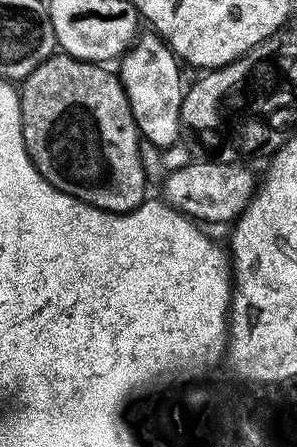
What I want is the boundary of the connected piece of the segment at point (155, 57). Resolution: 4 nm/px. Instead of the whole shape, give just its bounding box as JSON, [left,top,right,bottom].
[119,34,183,150]

